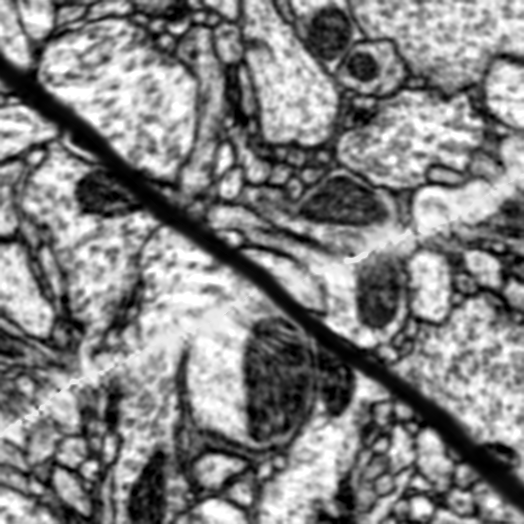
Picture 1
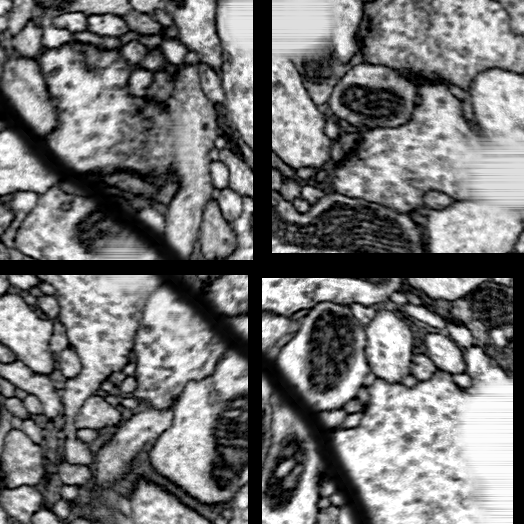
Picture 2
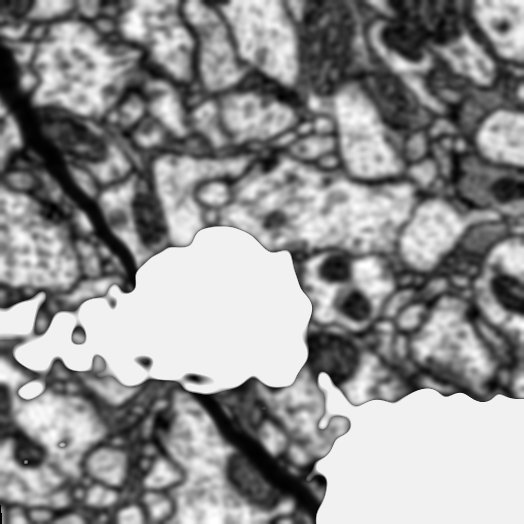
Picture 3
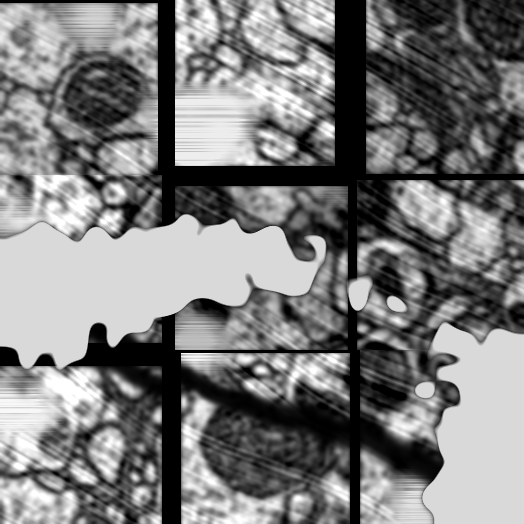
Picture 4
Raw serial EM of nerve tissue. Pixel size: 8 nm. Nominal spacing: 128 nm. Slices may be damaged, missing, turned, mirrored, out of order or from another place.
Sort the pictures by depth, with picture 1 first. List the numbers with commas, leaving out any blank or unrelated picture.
1, 2, 3, 4

